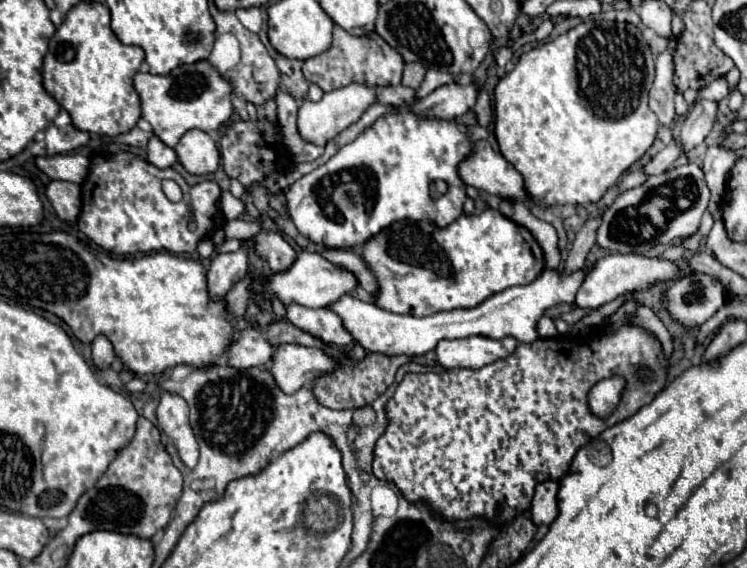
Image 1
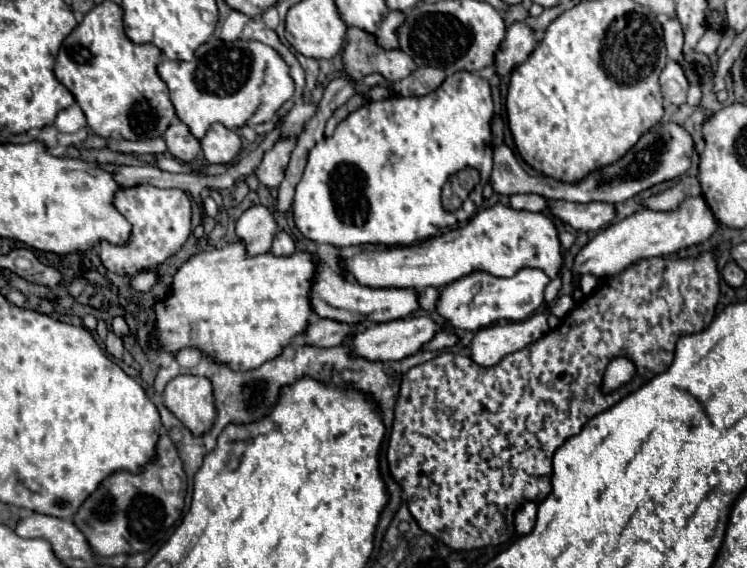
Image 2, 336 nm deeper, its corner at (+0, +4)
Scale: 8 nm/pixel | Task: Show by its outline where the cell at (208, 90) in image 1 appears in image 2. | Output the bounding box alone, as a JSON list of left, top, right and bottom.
[158,37,294,139]

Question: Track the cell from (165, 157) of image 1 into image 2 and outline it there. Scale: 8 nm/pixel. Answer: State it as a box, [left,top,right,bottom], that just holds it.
[164,119,202,163]

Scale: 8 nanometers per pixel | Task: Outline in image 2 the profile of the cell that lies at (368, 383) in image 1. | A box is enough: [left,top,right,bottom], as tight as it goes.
[424,331,460,351]

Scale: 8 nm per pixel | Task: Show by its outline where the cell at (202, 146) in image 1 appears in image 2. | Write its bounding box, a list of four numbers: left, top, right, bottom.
[200,123,242,165]

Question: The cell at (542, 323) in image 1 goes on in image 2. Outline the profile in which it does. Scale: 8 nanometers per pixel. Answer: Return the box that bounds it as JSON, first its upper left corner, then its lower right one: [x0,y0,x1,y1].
[340,203,562,287]

